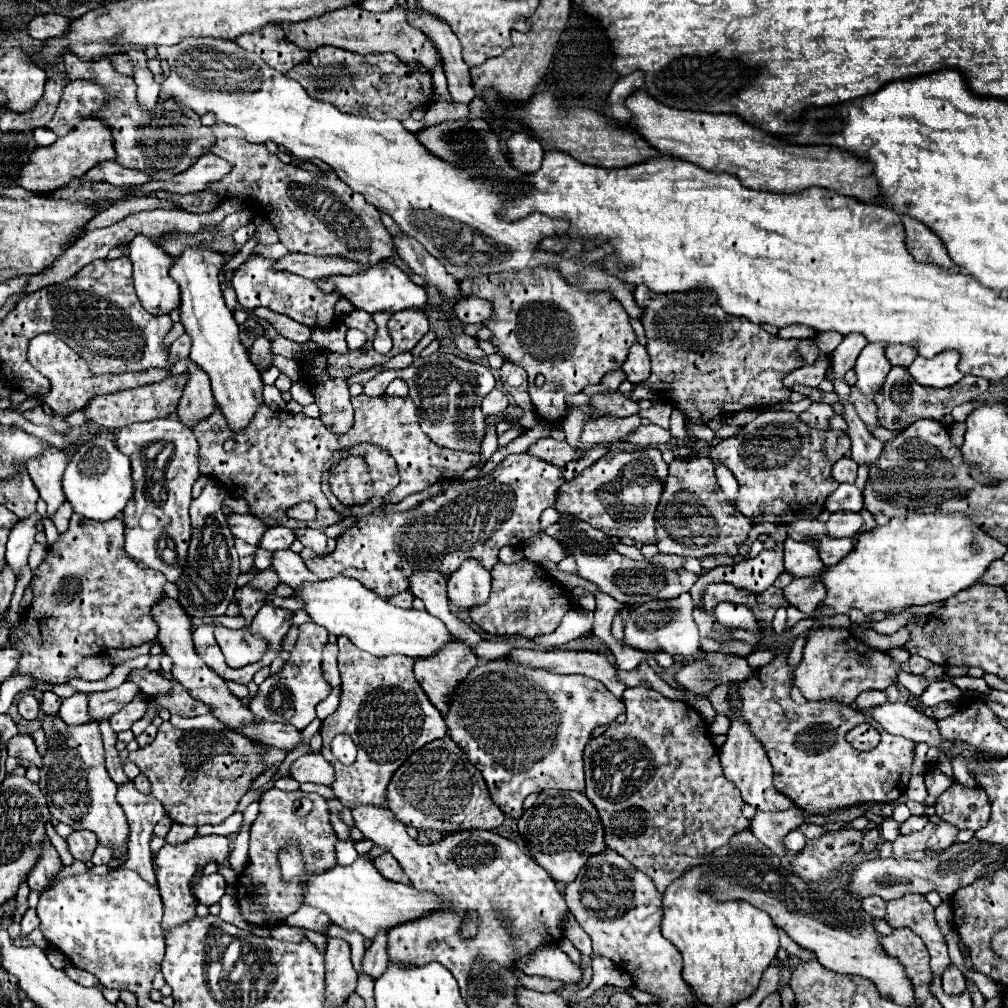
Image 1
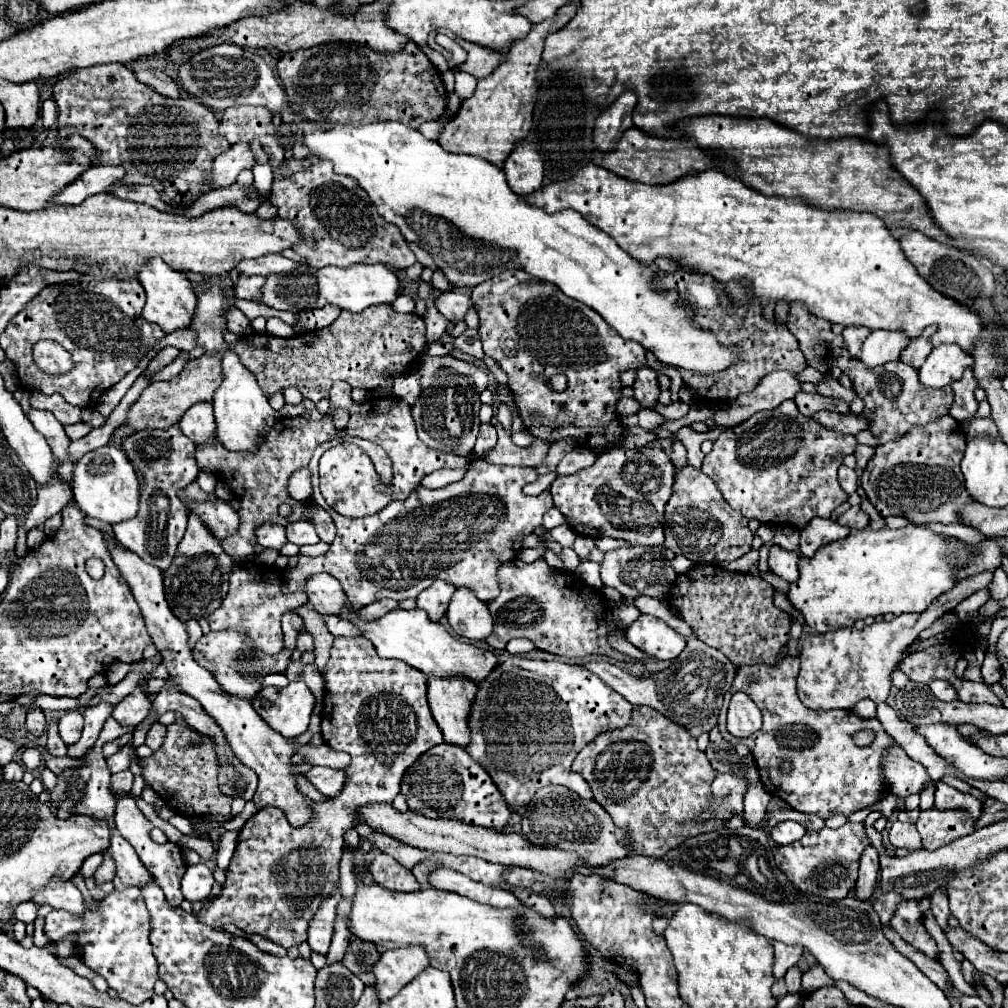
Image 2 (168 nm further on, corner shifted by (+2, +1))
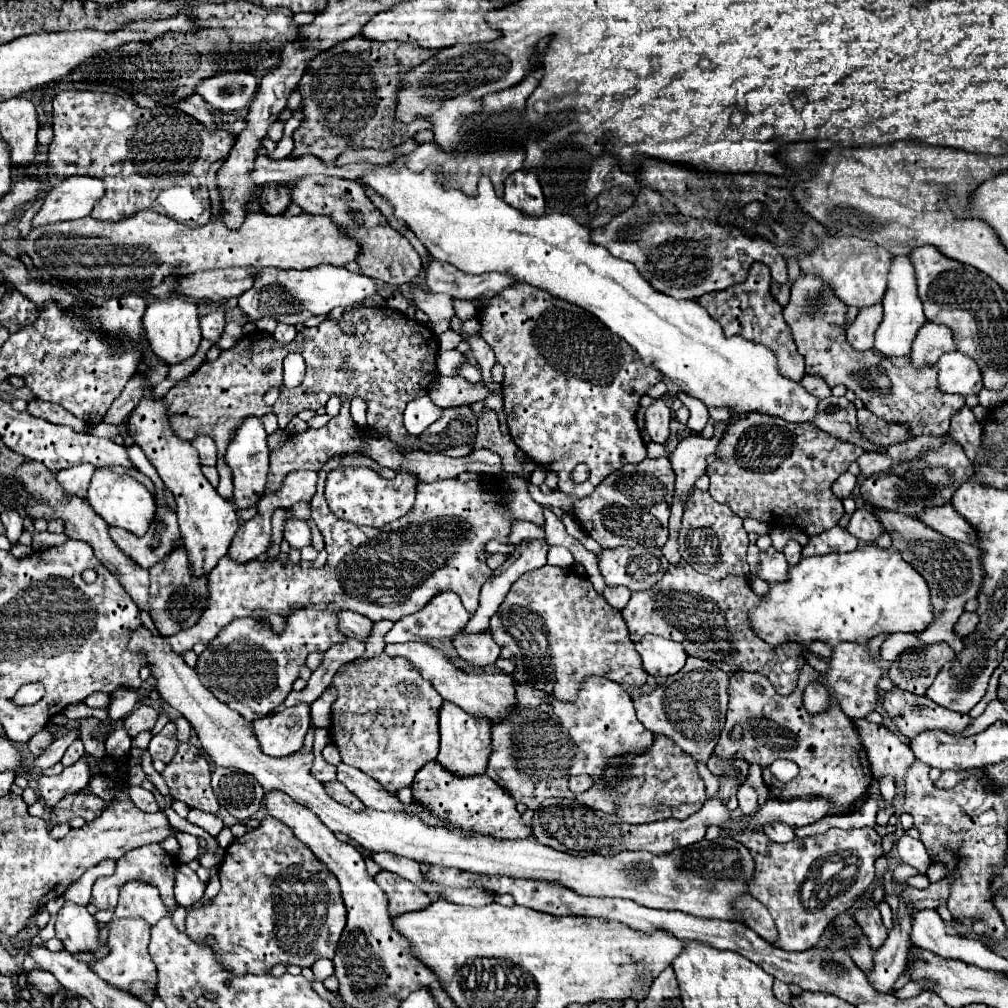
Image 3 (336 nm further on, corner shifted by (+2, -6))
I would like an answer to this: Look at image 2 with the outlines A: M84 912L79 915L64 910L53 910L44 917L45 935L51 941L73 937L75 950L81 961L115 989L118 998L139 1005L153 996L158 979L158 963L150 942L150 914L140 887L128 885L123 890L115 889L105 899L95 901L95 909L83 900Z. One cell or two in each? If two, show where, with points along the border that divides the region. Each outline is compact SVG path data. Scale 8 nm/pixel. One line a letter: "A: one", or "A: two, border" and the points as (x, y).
A: one

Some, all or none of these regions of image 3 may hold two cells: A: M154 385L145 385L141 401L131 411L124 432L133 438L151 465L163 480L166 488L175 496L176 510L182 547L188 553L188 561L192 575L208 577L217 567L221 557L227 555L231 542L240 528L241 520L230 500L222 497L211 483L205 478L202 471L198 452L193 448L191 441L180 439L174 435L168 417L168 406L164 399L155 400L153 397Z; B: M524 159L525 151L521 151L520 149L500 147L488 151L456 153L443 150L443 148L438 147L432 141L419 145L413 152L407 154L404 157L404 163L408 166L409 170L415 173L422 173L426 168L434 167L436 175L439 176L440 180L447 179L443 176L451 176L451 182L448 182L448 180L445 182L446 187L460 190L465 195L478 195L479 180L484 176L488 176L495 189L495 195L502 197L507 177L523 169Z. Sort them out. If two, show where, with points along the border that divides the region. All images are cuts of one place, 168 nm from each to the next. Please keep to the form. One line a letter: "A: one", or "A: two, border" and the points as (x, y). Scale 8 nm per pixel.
A: one
B: one

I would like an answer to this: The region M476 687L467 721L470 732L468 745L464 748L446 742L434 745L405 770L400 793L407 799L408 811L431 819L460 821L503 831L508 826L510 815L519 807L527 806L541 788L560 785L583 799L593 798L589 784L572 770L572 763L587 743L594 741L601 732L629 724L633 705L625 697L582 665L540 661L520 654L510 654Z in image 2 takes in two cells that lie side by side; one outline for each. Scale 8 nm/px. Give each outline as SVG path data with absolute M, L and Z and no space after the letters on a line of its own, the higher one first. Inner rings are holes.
M510 654L503 663L493 668L487 678L476 684L477 691L467 725L470 741L465 746L476 763L485 768L494 786L503 795L511 813L527 806L535 793L547 786L560 785L574 791L583 799L592 799L589 784L582 775L572 770L572 763L587 743L601 732L612 731L629 724L633 705L603 683L597 675L586 671L582 665L561 661L540 661Z
M454 743L434 745L418 757L405 770L400 793L407 799L408 811L431 819L460 821L503 831L512 815L485 768L470 758L465 748Z

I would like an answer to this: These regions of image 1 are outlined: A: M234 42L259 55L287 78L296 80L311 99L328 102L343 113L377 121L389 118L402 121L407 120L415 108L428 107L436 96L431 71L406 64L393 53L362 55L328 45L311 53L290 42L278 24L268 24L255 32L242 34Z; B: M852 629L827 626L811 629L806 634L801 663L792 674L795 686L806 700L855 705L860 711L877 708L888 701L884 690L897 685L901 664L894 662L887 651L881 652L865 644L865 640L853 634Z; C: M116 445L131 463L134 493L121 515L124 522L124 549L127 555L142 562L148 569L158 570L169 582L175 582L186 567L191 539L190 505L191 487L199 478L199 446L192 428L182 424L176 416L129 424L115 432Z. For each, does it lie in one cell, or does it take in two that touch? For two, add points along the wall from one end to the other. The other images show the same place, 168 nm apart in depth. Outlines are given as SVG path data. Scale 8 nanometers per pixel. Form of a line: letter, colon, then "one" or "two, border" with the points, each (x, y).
A: two, border (311, 53), (297, 63), (284, 73)
B: two, border (883, 691), (878, 689), (865, 690), (853, 701), (854, 704)
C: one

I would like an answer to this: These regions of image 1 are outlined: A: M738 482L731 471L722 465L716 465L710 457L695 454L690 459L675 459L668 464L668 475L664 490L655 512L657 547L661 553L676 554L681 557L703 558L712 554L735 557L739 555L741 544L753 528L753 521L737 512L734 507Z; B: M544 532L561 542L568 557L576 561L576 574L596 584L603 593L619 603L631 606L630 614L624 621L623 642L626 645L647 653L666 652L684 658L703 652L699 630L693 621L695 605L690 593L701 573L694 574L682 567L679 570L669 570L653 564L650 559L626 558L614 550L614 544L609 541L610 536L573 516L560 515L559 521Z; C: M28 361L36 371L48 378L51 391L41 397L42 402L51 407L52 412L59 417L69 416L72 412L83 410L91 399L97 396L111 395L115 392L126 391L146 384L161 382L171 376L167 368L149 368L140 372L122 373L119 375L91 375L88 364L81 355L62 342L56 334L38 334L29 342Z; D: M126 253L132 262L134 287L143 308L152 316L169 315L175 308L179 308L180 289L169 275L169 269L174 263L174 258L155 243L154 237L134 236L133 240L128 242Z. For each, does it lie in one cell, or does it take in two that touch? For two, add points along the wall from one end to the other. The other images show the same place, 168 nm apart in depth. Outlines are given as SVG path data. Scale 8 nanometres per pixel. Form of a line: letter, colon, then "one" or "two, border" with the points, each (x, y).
A: two, border (715, 464), (714, 474), (718, 485), (724, 495), (733, 503)
B: two, border (689, 593), (684, 592), (680, 596), (671, 599), (647, 601), (636, 604), (631, 608)
C: one
D: one

